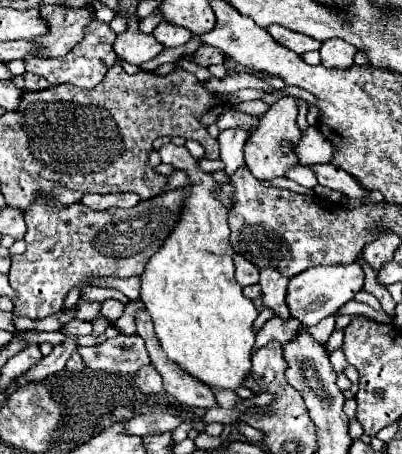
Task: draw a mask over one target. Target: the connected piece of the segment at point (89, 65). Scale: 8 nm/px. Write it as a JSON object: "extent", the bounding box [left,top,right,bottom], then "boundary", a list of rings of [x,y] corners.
{"extent":[24,20,116,90],"boundary":[[[92,20],[86,26],[84,38],[68,52],[68,56],[58,58],[58,60],[54,60],[54,58],[38,60],[38,58],[28,56],[24,60],[26,62],[26,72],[44,76],[52,86],[56,86],[56,84],[74,84],[74,86],[80,86],[80,88],[86,88],[86,90],[96,88],[96,84],[102,82],[102,78],[108,72],[108,68],[116,62],[116,52],[112,50],[114,38],[116,38],[116,34],[110,30],[109,24],[99,20]]]}

